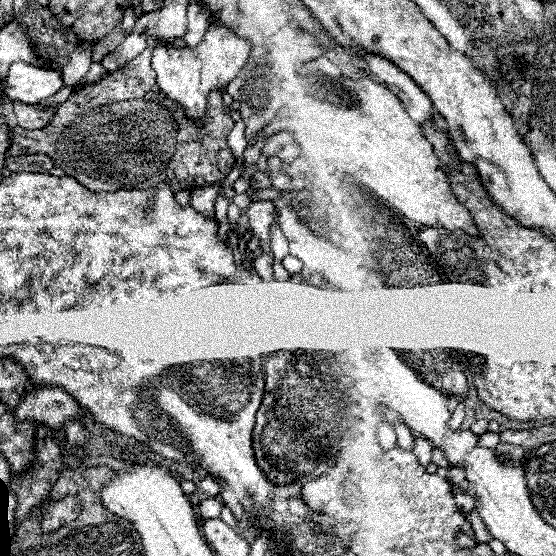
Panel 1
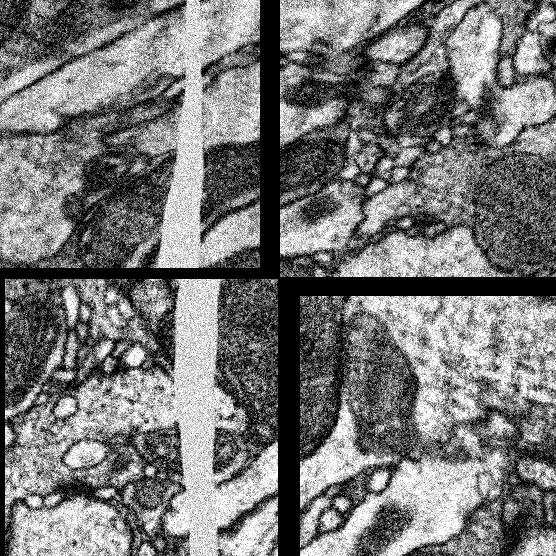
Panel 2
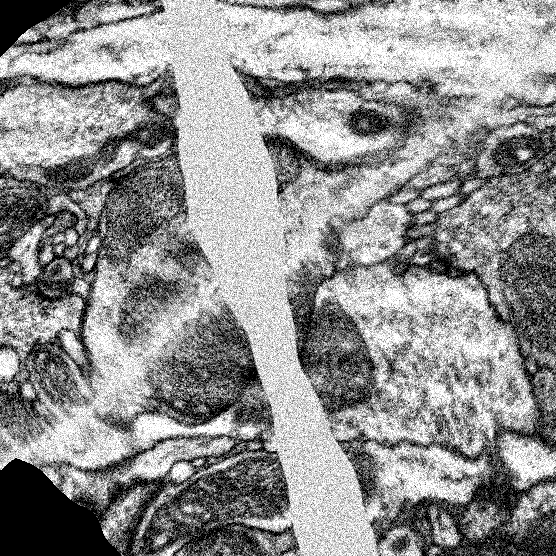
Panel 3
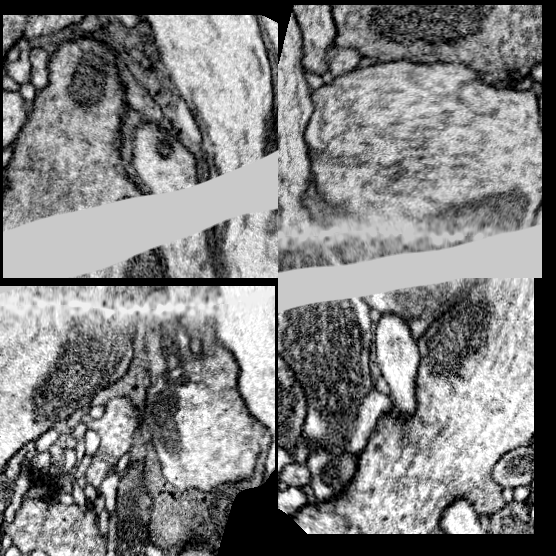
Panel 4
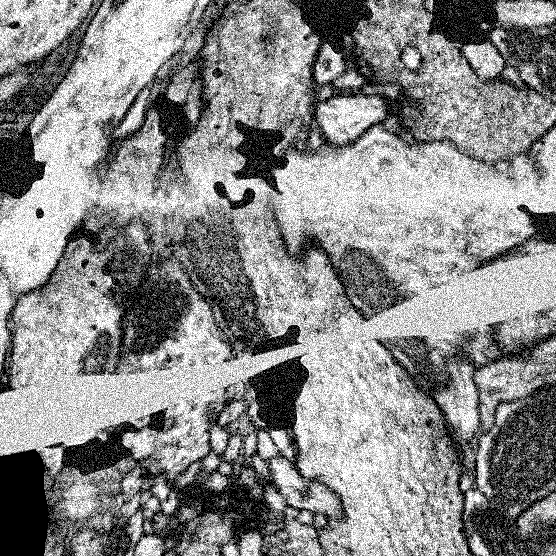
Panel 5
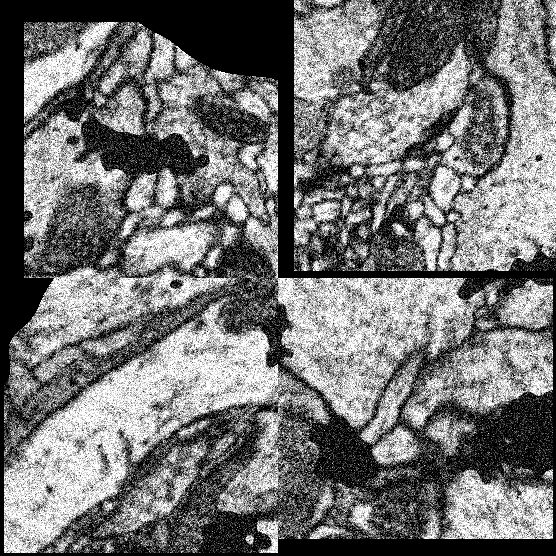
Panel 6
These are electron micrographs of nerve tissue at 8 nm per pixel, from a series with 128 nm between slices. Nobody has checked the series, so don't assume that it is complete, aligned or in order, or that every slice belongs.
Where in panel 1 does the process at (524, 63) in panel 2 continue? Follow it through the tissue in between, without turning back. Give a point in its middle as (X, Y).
(167, 24)

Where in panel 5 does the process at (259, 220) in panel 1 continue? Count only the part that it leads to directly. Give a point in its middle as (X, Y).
(485, 120)

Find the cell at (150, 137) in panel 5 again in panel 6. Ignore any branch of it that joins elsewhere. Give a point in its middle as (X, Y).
(164, 487)

